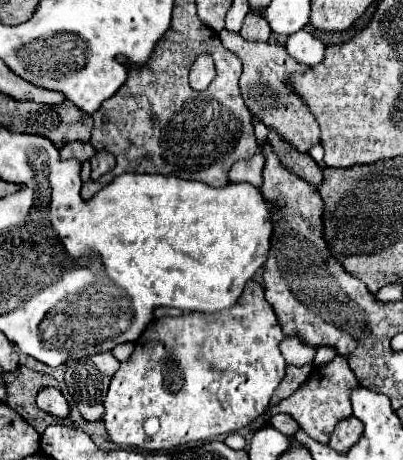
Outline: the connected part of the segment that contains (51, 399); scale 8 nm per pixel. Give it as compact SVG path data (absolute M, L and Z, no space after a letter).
M45 387L37 395L37 407L57 419L65 419L69 415L69 403L57 387Z

